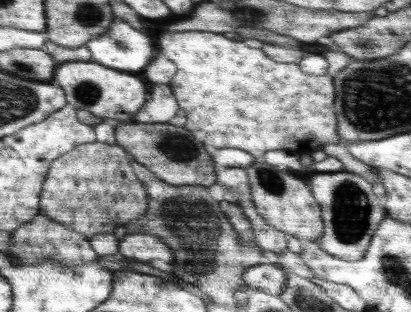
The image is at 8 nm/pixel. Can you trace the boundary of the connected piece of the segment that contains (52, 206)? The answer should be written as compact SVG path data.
M95 140L93 143L74 147L70 152L54 159L50 165L45 187L42 188L41 213L88 239L96 235L114 233L117 227L143 217L150 199L144 183L138 180L130 166L131 160L132 156L116 143L110 144Z

